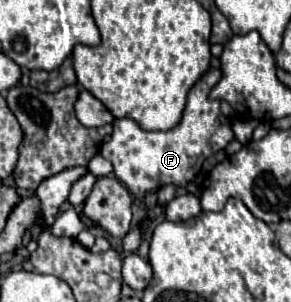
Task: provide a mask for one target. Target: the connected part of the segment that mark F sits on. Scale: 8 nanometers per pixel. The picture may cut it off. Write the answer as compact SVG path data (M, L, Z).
M210 69L188 93L188 103L182 121L170 131L142 131L132 119L116 119L110 141L102 145L102 157L114 165L114 175L130 189L136 199L156 193L164 185L184 187L196 177L204 159L226 149L234 141L230 121L220 111L220 101L210 99L210 89L220 81L222 71Z

